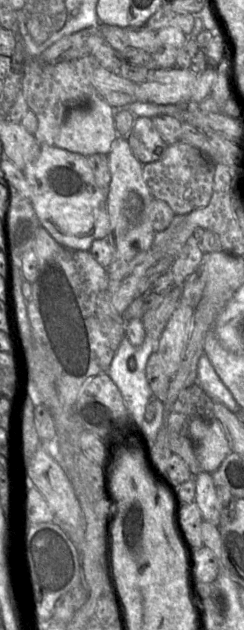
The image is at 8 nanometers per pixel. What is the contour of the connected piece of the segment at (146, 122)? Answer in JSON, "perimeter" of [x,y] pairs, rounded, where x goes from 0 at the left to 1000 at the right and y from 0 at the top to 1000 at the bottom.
{"perimeter":[[[557,186],[516,222],[549,248],[582,260],[643,256],[684,233],[684,227],[635,203],[615,186]]]}

